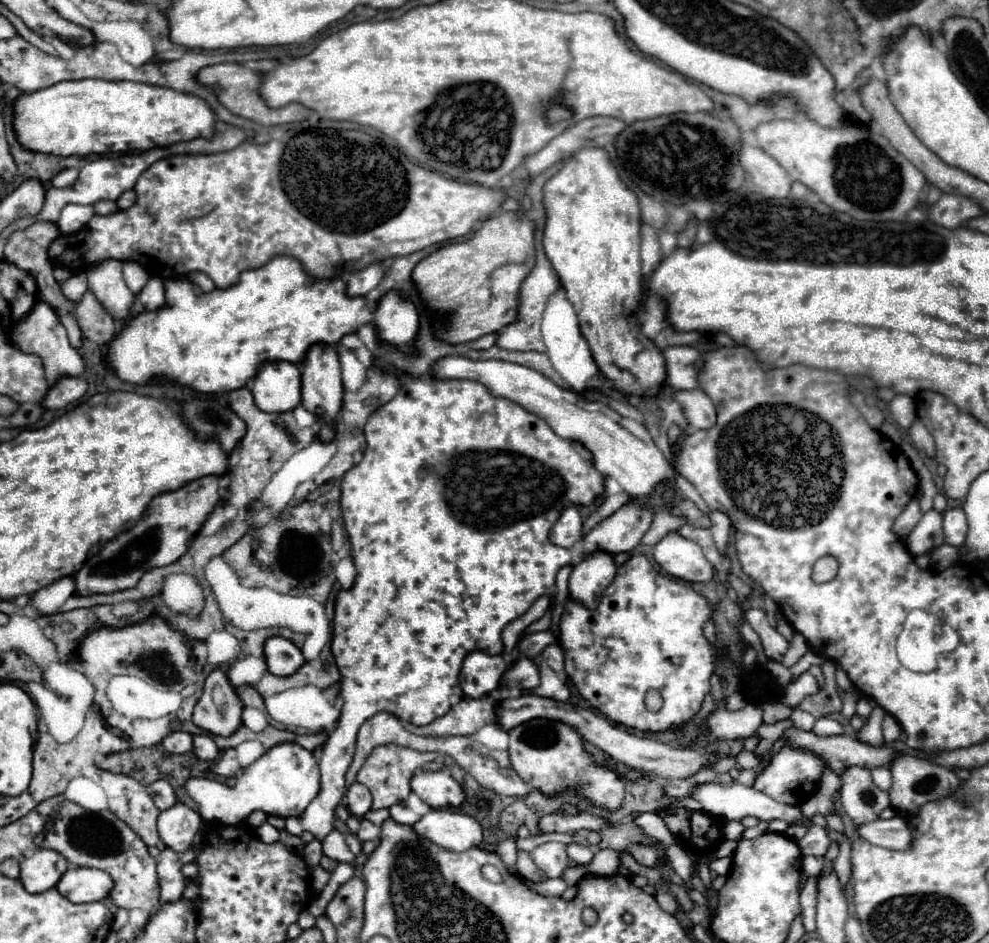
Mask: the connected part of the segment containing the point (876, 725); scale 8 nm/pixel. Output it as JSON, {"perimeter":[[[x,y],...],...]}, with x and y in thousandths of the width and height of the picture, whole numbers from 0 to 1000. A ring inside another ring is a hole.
{"perimeter":[[[885,748],[879,762],[875,765],[875,771],[869,775],[869,784],[879,788],[879,790],[893,790],[895,788],[893,777],[891,777],[893,760],[895,760],[895,754],[889,748]]]}

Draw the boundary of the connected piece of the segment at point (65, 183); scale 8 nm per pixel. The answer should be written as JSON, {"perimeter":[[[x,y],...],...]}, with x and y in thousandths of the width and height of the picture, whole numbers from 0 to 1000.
{"perimeter":[[[66,179],[66,181],[62,181],[60,186],[56,186],[56,190],[54,190],[52,194],[54,194],[54,198],[58,198],[58,200],[66,200],[66,198],[72,198],[72,196],[76,194],[78,186],[80,186],[78,179]]]}

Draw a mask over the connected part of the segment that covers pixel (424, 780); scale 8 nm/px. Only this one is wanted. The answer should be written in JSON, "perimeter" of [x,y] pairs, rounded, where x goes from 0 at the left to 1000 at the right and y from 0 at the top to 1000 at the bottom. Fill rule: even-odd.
{"perimeter":[[[426,818],[416,826],[416,837],[438,858],[464,856],[470,852],[468,835],[454,820]]]}

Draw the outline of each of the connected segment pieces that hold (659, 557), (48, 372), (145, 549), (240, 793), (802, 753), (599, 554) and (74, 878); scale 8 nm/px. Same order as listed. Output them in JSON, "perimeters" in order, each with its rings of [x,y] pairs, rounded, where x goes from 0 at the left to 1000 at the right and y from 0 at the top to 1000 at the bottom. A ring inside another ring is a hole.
{"perimeters":[[[[676,563],[664,578],[662,578],[662,595],[668,599],[670,606],[676,610],[705,618],[705,616],[719,616],[721,601],[713,593],[709,580],[687,567],[685,563]]],[[[39,319],[37,323],[33,323],[33,328],[23,336],[23,338],[17,338],[13,343],[13,349],[11,349],[11,362],[13,366],[23,372],[23,374],[33,374],[37,376],[41,383],[43,383],[43,389],[46,389],[46,400],[48,400],[48,406],[54,408],[60,400],[64,398],[70,398],[70,400],[80,400],[84,393],[86,393],[86,387],[84,387],[84,381],[82,376],[78,374],[78,370],[72,368],[70,359],[68,359],[68,353],[66,353],[66,347],[60,343],[58,334],[52,330],[52,326],[43,319]]],[[[209,504],[189,512],[179,521],[159,525],[134,561],[122,565],[120,569],[110,574],[110,578],[106,578],[102,586],[86,595],[82,606],[76,610],[78,629],[94,631],[94,629],[114,629],[130,625],[139,620],[139,616],[145,612],[147,606],[177,597],[181,591],[189,586],[191,574],[205,559],[205,555],[209,552],[211,544],[219,538],[219,533],[221,533],[219,504]]],[[[284,788],[266,799],[256,811],[248,813],[242,820],[238,835],[213,826],[191,826],[187,837],[199,852],[201,864],[205,864],[207,871],[217,871],[228,877],[244,877],[256,860],[280,866],[296,866],[306,862],[312,849],[323,841],[323,813],[316,799],[304,790]]],[[[794,790],[776,811],[776,815],[771,815],[765,824],[761,835],[778,845],[782,845],[784,849],[790,852],[798,852],[798,854],[808,854],[814,845],[820,845],[824,841],[824,835],[828,835],[830,822],[836,815],[836,807],[816,794],[806,794],[800,790]]],[[[602,584],[589,591],[585,599],[579,601],[575,614],[575,629],[581,637],[596,642],[596,646],[604,644],[608,629],[616,622],[624,608],[624,599],[620,589],[614,584]]],[[[74,919],[58,936],[60,947],[74,958],[102,955],[114,945],[114,941],[116,934],[110,930],[110,926],[90,919]]]]}

